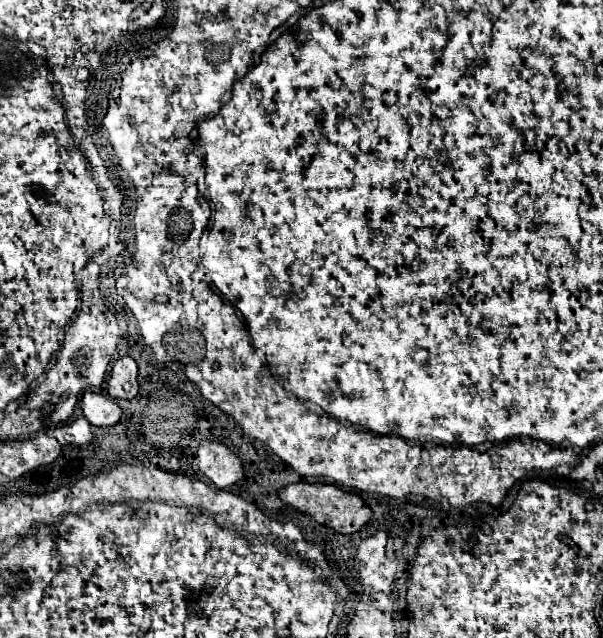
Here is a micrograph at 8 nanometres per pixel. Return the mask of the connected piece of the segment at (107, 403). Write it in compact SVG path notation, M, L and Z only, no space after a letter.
M87 390L81 398L81 408L83 408L83 416L93 426L113 426L121 418L121 408L117 406L117 402L99 392Z

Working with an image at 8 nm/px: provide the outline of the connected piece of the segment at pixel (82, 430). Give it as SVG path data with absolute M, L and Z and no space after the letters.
M77 418L77 420L73 420L73 422L67 422L67 424L59 426L59 428L55 428L51 434L53 434L63 446L67 446L67 444L83 446L83 444L87 444L87 442L93 438L93 434L91 434L91 424L89 424L85 418Z

